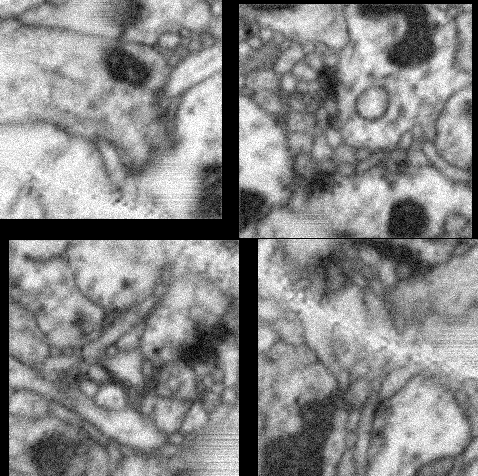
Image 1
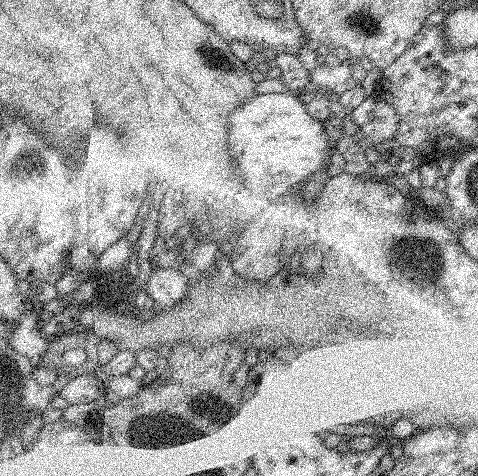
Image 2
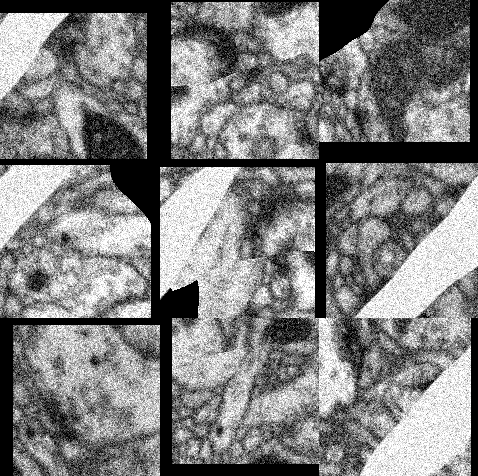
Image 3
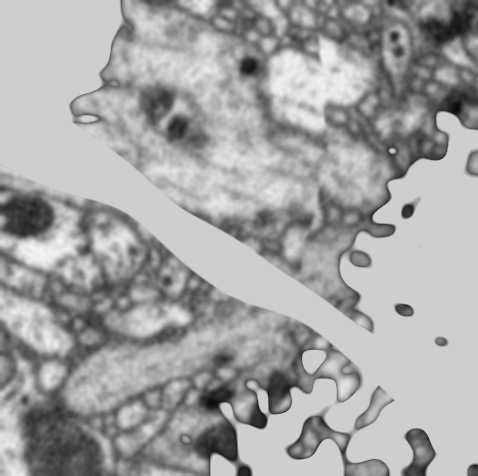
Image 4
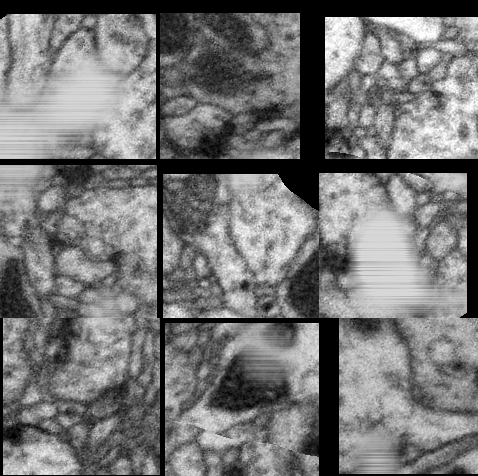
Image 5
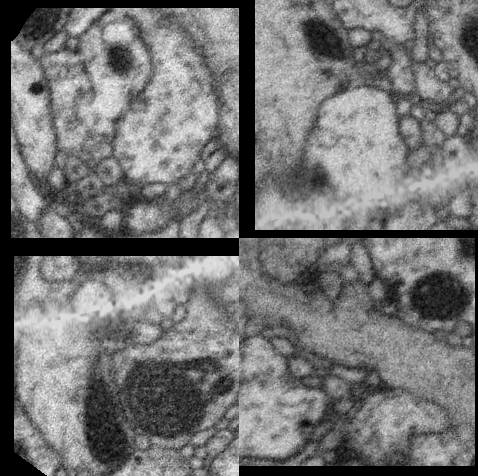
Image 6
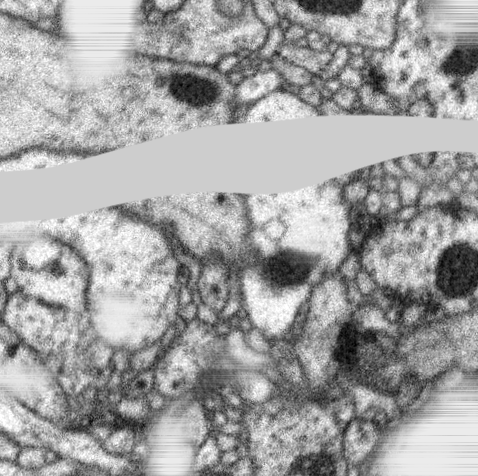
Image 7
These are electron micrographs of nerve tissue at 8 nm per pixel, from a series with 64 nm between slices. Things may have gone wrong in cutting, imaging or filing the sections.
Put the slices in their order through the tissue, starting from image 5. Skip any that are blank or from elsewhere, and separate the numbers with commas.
5, 3, 1, 7, 6, 2, 4

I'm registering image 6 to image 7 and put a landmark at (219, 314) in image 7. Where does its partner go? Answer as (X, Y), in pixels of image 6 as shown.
(217, 197)

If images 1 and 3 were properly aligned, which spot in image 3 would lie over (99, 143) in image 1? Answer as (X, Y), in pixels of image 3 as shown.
(104, 446)

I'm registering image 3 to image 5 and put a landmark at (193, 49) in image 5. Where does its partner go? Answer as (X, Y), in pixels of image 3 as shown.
(420, 43)

